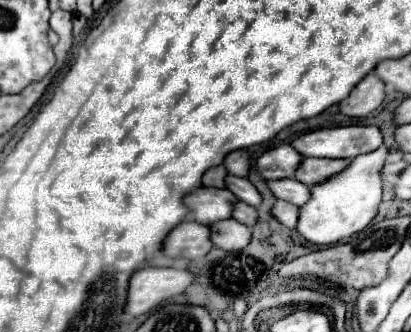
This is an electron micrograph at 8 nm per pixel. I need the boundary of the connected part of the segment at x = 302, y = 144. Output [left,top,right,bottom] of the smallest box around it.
[291,126,383,158]

